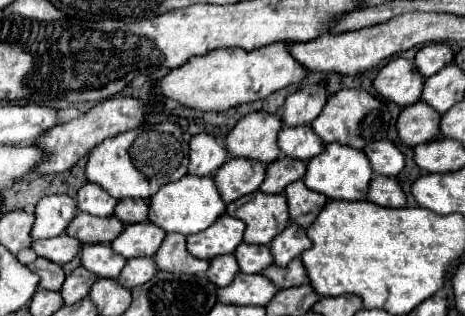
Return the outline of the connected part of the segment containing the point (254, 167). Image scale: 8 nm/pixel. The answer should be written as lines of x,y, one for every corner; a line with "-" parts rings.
229,159
213,175
217,191
223,197
225,205
247,193
257,191
263,179
265,165
251,159

